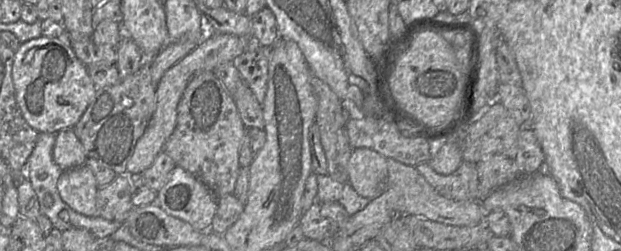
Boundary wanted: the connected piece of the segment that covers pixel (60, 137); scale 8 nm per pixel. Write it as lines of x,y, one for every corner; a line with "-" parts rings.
72,129
56,134
53,160
64,171
83,166
88,159
86,152

